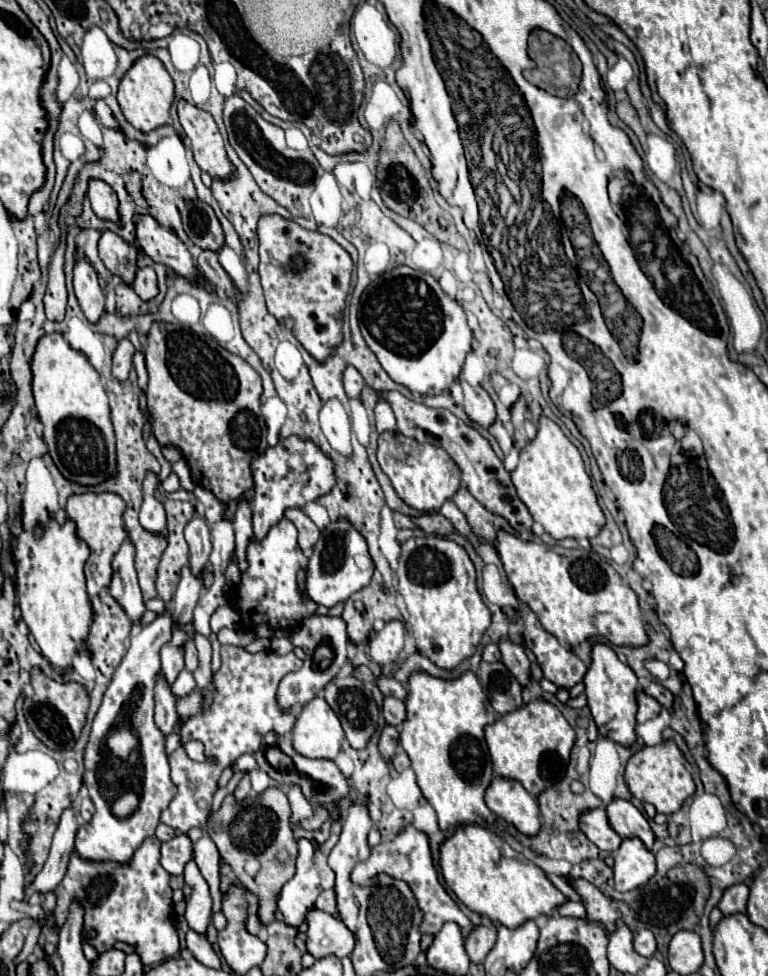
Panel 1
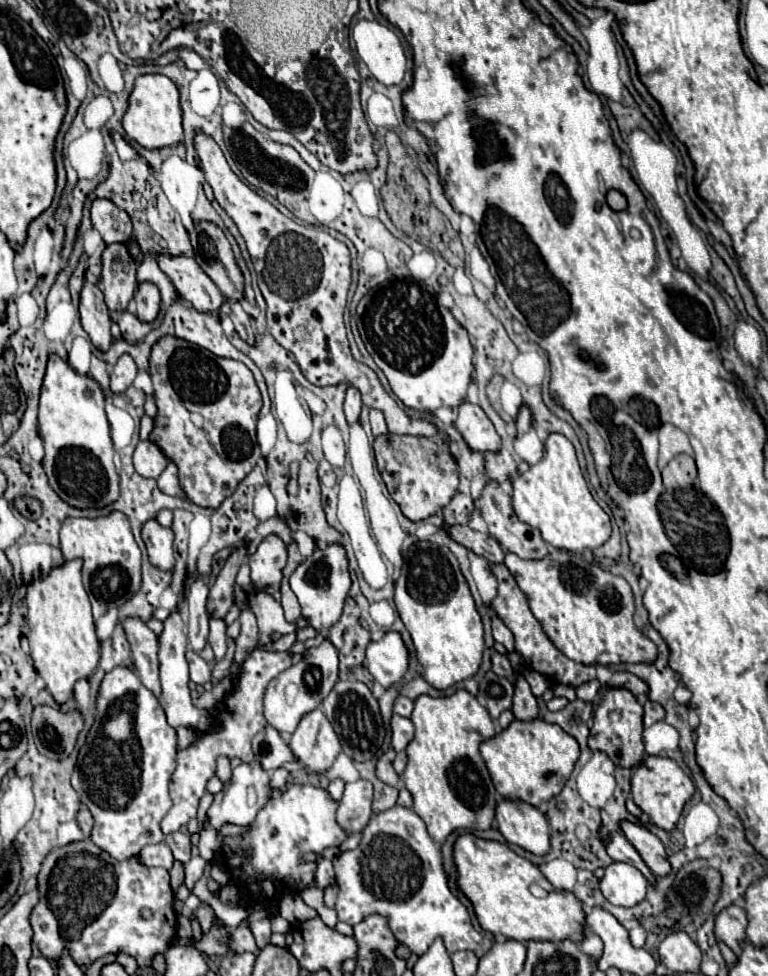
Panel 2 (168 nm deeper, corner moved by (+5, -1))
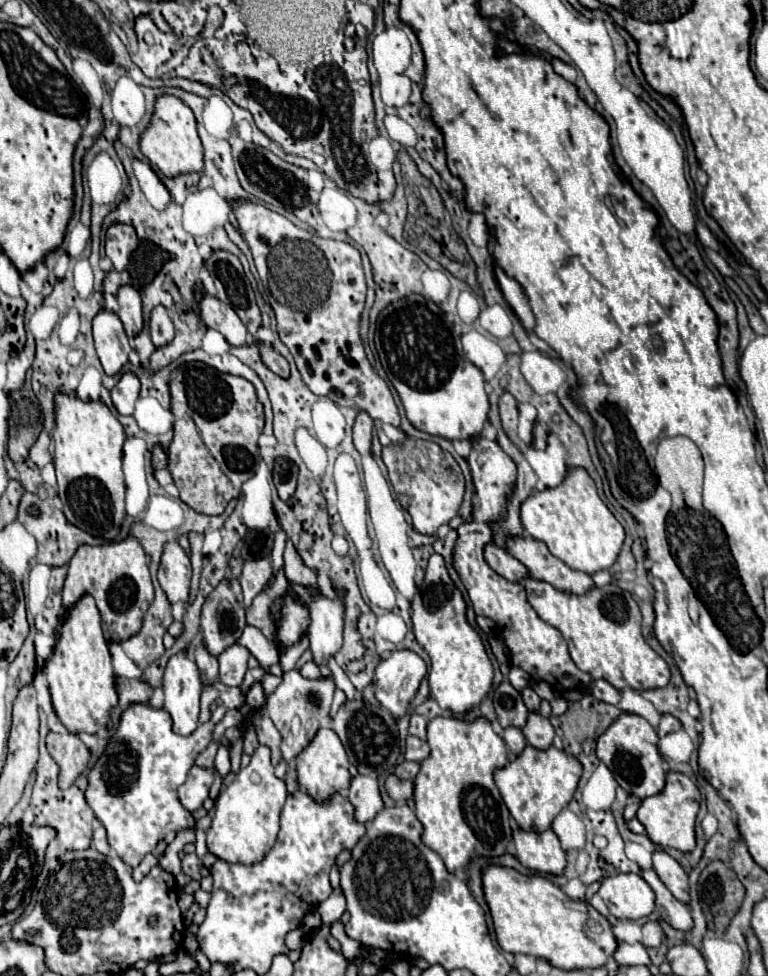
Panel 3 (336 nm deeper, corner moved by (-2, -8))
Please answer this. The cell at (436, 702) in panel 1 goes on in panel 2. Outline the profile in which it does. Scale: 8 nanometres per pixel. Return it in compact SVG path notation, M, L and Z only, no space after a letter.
M457 691L451 697L433 699L429 695L421 695L415 699L415 709L411 715L415 725L415 739L407 747L407 767L403 771L403 783L413 797L413 811L427 823L427 831L435 843L445 843L445 839L459 829L465 831L485 831L493 827L495 807L497 807L497 791L491 783L485 761L481 759L479 745L497 735L493 719L487 709L479 705L479 701L467 691Z

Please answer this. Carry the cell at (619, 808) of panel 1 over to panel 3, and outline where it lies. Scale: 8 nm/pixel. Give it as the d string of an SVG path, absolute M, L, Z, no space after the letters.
M656 850L652 854L652 866L656 870L656 874L660 876L660 880L666 884L666 888L680 900L680 902L688 902L688 876L682 870L682 866L668 856L664 850Z

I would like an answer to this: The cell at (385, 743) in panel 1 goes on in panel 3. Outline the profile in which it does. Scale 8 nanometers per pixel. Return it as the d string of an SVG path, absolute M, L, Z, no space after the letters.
M390 774L386 778L386 792L396 802L406 802L414 794L414 782L412 780L400 780L396 774Z

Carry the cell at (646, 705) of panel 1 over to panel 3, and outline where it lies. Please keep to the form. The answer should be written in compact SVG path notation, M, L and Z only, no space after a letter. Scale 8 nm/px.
M662 714L660 716L660 724L658 724L658 736L664 736L664 734L680 730L680 728L682 728L680 720L676 720L672 714Z

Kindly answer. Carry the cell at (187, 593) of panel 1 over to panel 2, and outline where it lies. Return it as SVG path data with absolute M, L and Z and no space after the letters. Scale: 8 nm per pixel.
M175 611L169 615L169 619L163 623L163 633L159 637L159 681L161 681L161 695L159 695L159 703L165 711L167 723L171 727L193 727L199 729L203 733L207 733L213 727L213 719L207 711L201 711L193 705L191 701L191 691L189 691L189 667L187 667L187 659L185 659L185 651L189 647L187 637L185 637L185 623L181 619L181 613Z

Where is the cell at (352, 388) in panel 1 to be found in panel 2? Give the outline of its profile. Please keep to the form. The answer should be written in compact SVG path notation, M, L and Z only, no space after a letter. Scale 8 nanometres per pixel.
M349 387L347 389L347 395L345 395L345 417L347 417L347 423L353 425L359 421L359 413L361 413L361 393L357 393L357 389Z

